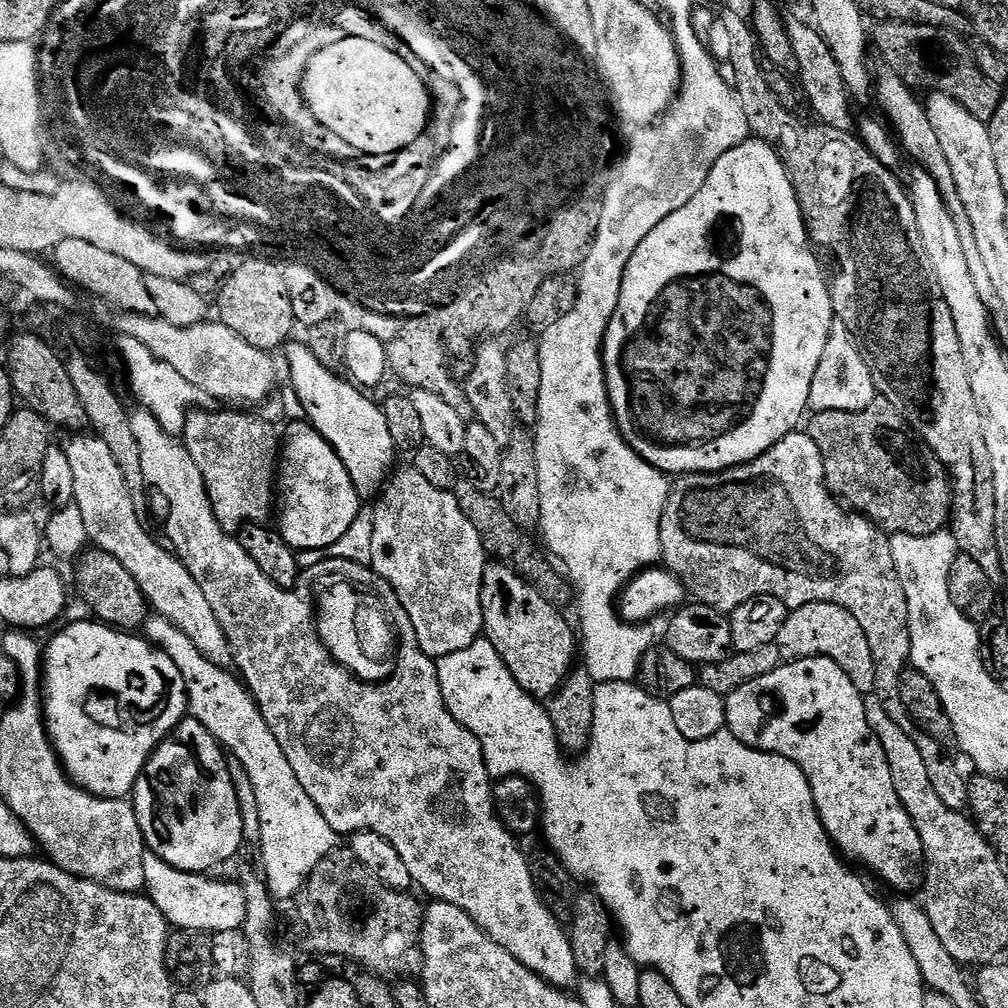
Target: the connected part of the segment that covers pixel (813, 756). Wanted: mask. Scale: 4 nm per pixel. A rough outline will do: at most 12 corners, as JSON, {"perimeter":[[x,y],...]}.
{"perimeter":[[825,656],[725,699],[797,764],[829,840],[900,894],[922,880],[864,696]]}

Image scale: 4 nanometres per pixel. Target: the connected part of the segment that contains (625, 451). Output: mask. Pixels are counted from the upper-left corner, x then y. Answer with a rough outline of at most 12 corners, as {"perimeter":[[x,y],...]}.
{"perimeter":[[605,329],[538,340],[538,532],[583,671],[633,683],[667,637],[615,604],[661,559],[670,480],[608,403]]}

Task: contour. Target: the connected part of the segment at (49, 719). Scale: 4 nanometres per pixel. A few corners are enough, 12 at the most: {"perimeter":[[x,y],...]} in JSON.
{"perimeter":[[88,620],[42,656],[72,783],[131,797],[168,680],[147,639]]}

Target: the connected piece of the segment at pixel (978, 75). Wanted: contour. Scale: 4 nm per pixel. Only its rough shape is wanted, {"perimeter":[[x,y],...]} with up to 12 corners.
{"perimeter":[[879,21],[870,38],[897,79],[936,87],[976,120],[1001,85],[954,31]]}

